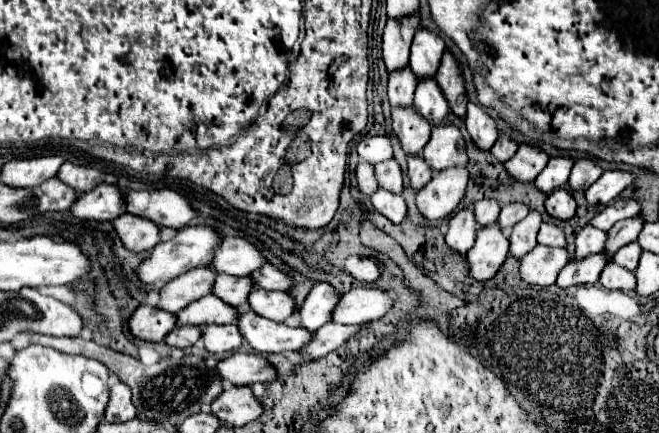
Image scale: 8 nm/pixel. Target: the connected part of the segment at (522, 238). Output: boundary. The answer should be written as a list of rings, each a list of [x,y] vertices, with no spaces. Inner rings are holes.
[[[530,210],[530,214],[514,226],[512,236],[510,236],[510,254],[512,256],[522,258],[538,244],[536,234],[538,234],[540,224],[542,224],[542,214],[538,214],[538,210]]]

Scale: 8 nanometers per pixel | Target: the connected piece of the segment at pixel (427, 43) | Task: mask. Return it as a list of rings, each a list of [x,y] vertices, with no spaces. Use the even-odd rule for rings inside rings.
[[[428,28],[416,30],[414,42],[412,42],[412,52],[410,52],[410,68],[418,80],[422,76],[436,74],[442,52],[444,52],[444,40],[436,32],[430,32]]]

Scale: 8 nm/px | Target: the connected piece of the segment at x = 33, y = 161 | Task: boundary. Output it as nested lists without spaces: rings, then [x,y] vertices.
[[[64,156],[10,160],[2,166],[2,182],[16,188],[38,186],[46,182],[46,178],[54,178],[64,162],[66,162]]]

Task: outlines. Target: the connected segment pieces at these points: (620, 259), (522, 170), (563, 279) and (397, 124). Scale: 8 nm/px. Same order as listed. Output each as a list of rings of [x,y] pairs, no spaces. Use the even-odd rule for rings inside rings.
[[[632,242],[630,246],[622,246],[622,250],[618,250],[618,254],[614,254],[614,262],[618,262],[620,266],[628,268],[628,270],[634,270],[638,266],[638,258],[642,254],[642,248]]]
[[[522,144],[518,152],[504,164],[508,174],[520,182],[534,182],[540,170],[546,166],[548,154],[536,146]]]
[[[606,252],[590,254],[590,258],[582,258],[582,262],[570,260],[558,274],[556,284],[562,288],[574,286],[574,284],[594,284],[598,282],[604,266],[606,266]]]
[[[406,106],[392,110],[392,128],[400,138],[406,154],[420,154],[430,138],[430,122],[422,122],[418,114],[414,114],[414,106]]]

